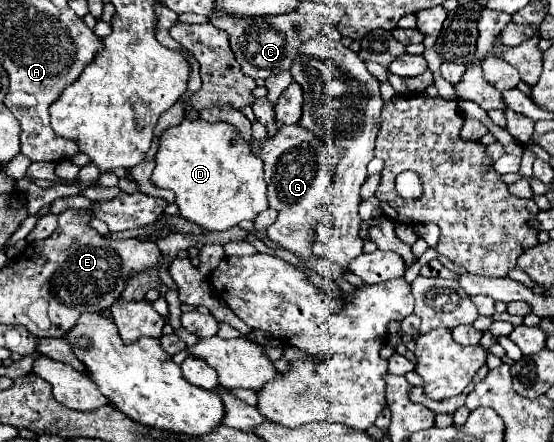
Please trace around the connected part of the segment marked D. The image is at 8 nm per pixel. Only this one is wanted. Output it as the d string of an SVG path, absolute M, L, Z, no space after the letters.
M184 119L180 125L166 129L160 135L152 183L172 189L180 215L208 231L228 231L240 221L254 221L268 209L264 163L254 157L250 143L230 123Z

